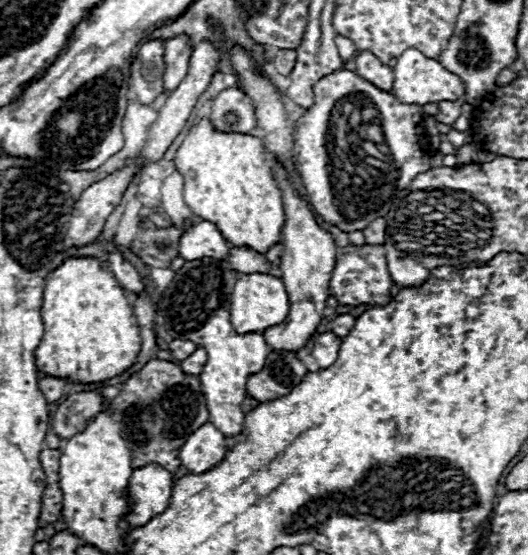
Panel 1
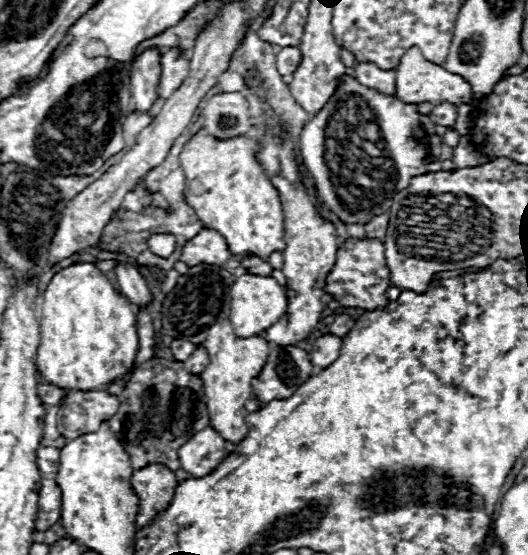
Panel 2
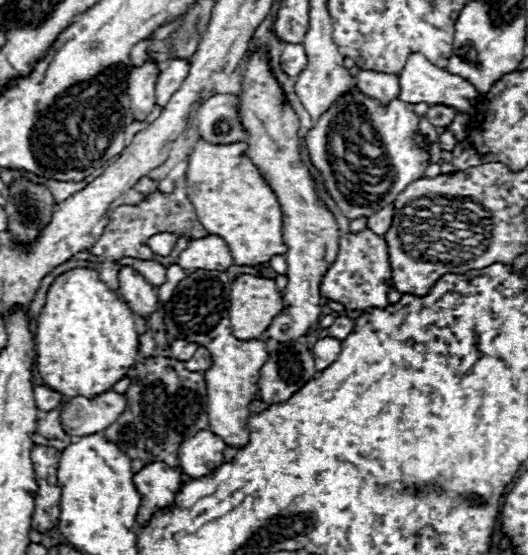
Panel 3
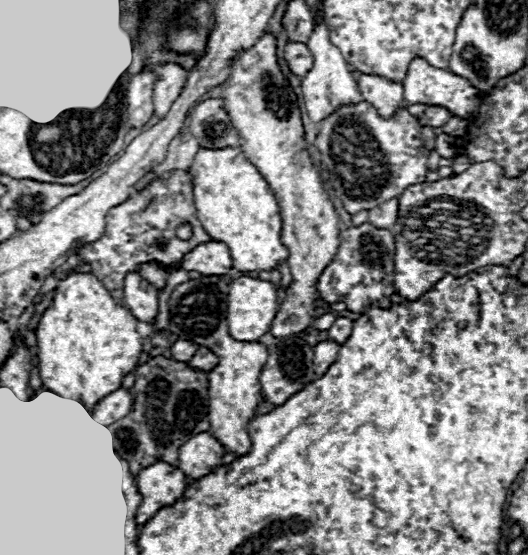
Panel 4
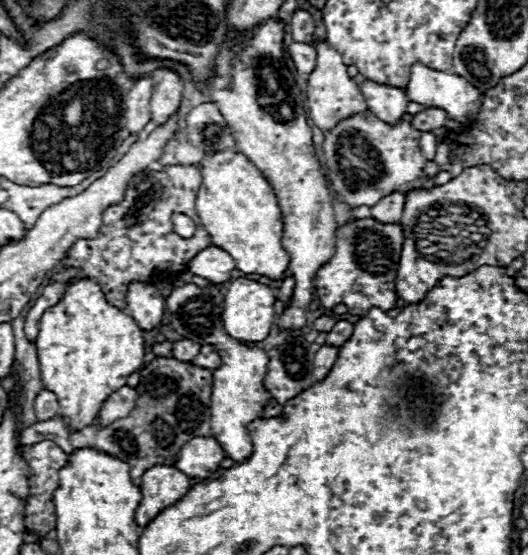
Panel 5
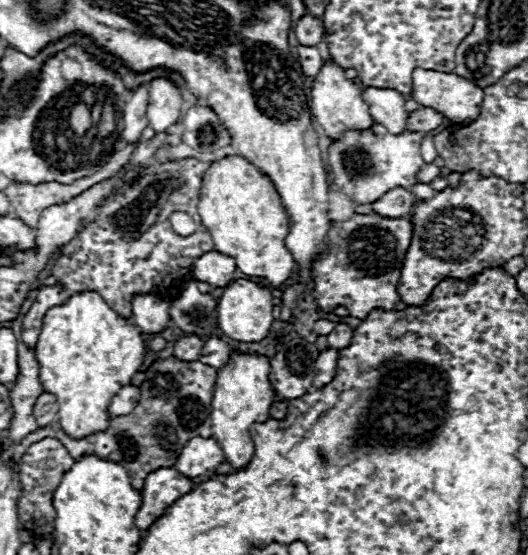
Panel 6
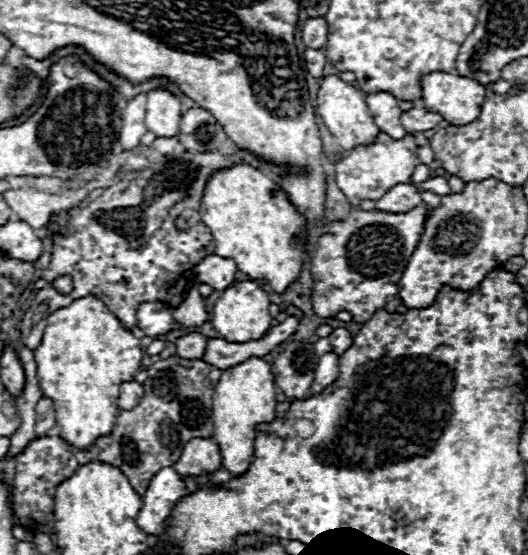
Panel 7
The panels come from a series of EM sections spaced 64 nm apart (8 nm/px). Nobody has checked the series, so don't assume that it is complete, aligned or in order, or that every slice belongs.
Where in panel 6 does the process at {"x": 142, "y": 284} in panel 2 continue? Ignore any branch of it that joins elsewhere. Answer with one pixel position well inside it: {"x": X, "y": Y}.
{"x": 150, "y": 312}

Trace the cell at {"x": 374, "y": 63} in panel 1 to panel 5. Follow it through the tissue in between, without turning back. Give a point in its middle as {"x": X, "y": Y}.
{"x": 388, "y": 103}

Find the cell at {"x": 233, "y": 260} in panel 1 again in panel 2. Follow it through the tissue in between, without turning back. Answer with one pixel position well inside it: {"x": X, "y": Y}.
{"x": 256, "y": 266}

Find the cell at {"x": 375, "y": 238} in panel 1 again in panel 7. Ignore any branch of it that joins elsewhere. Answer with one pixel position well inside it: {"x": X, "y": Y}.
{"x": 401, "y": 198}

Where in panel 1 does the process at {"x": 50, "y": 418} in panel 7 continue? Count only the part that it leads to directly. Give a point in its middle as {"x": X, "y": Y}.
{"x": 53, "y": 389}

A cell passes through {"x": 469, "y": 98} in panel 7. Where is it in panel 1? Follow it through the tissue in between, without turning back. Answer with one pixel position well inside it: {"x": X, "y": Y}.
{"x": 418, "y": 81}

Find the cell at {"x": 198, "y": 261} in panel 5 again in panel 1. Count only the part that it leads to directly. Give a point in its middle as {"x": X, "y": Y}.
{"x": 203, "y": 239}

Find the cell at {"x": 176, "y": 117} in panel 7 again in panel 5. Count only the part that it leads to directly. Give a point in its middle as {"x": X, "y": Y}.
{"x": 168, "y": 85}

